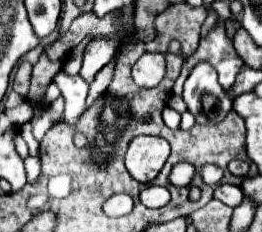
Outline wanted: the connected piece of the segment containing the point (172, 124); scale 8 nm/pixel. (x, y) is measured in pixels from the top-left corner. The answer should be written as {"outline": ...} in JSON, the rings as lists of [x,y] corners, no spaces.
{"outline":[[[164,108],[164,112],[162,112],[162,118],[164,118],[164,122],[166,122],[166,126],[168,128],[172,128],[172,130],[176,130],[178,126],[180,126],[180,114],[174,110],[174,108]]]}

